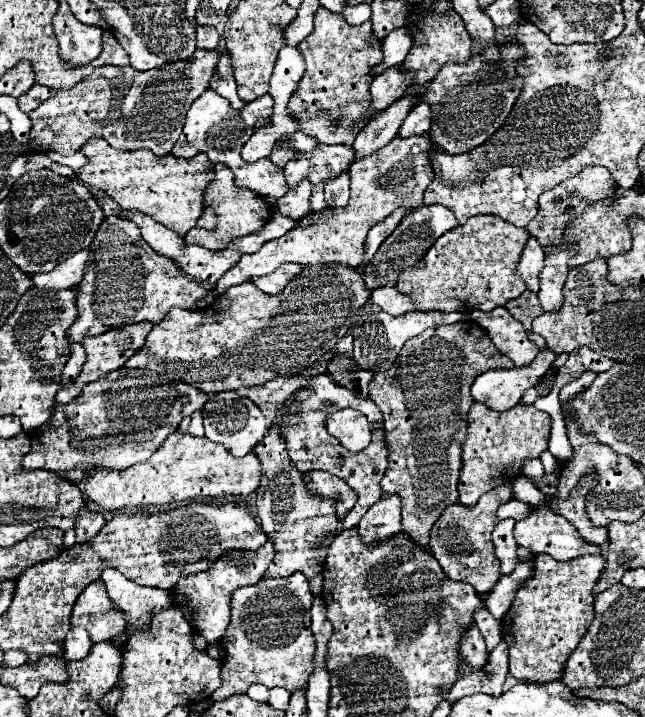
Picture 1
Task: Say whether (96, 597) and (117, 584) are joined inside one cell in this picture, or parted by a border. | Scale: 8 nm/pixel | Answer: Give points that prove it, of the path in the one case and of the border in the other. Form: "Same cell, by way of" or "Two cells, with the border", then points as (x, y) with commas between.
Two cells, with the border (101, 579), (102, 582), (104, 582), (104, 584), (107, 586), (107, 593), (109, 599), (113, 601), (113, 607), (125, 614), (125, 623), (127, 627)

